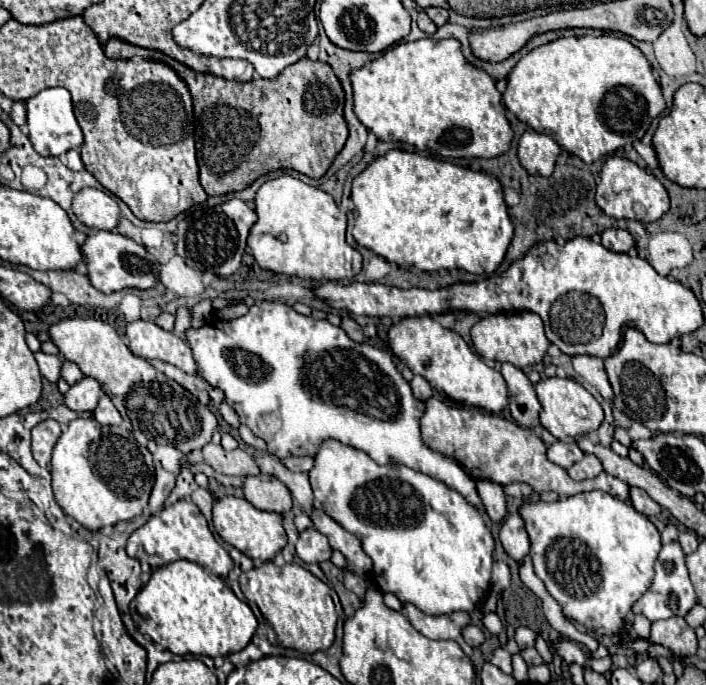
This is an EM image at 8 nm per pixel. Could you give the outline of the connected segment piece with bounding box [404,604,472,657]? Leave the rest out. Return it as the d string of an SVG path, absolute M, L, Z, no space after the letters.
M404 604L404 614L412 622L412 626L422 632L428 638L434 640L456 640L467 656L472 655L472 649L466 649L466 642L460 634L460 628L470 622L468 612L452 612L452 614L440 614L430 616L418 610L414 604Z

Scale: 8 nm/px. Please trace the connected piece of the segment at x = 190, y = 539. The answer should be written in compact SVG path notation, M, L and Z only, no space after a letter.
M178 500L166 506L160 514L152 516L144 526L134 530L128 538L126 552L136 560L148 562L152 568L160 568L176 560L190 560L200 564L204 570L214 572L216 576L228 576L228 572L232 570L232 558L216 542L204 514L190 500Z

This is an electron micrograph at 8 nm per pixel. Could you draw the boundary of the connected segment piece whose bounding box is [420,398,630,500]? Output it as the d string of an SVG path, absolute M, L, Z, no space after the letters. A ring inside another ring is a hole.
M428 398L424 404L426 404L426 412L420 420L424 442L432 450L438 450L450 458L456 458L470 472L472 478L490 478L492 482L502 486L514 484L514 482L526 482L538 494L552 490L560 498L574 496L578 492L590 492L590 490L604 490L616 496L618 500L630 498L630 486L606 472L598 474L592 480L582 480L582 482L572 480L562 466L552 464L546 458L546 446L542 438L534 434L532 428L522 428L512 420L482 412L478 408L446 406L438 398Z

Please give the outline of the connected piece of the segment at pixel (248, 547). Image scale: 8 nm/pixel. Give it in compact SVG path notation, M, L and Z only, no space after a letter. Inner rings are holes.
M224 496L214 502L212 508L212 522L214 530L220 534L220 538L240 552L244 552L252 560L272 560L276 552L280 552L286 544L286 532L282 528L282 520L276 512L262 512L256 510L246 498L238 496Z

